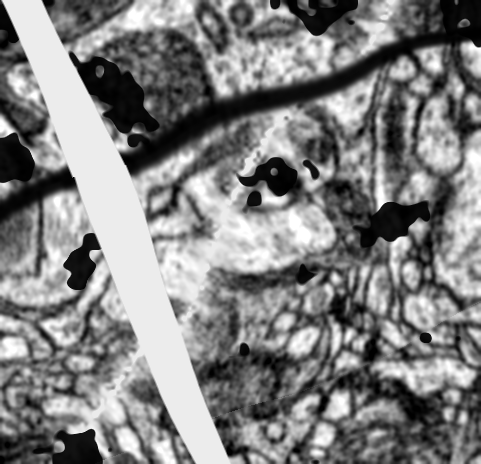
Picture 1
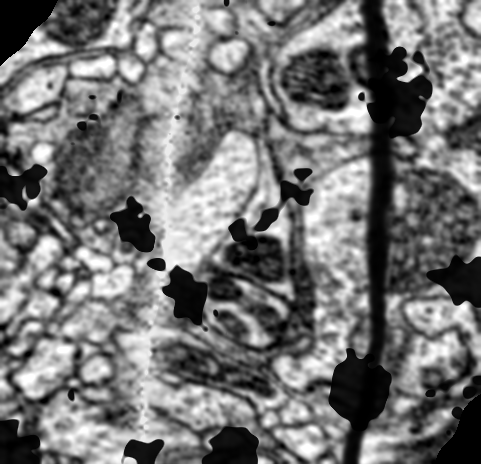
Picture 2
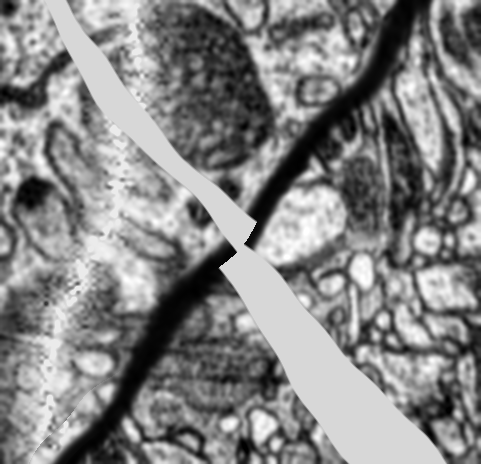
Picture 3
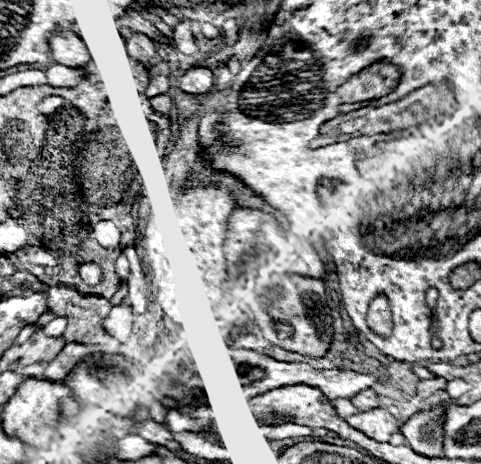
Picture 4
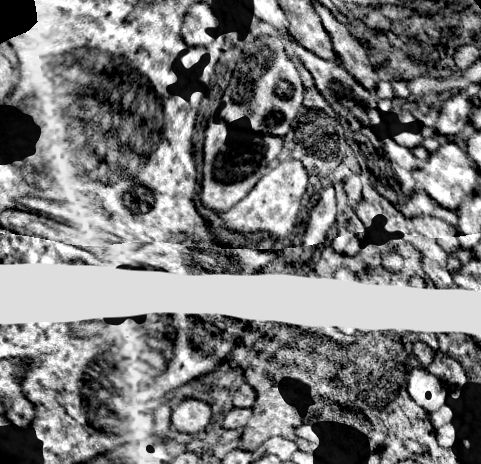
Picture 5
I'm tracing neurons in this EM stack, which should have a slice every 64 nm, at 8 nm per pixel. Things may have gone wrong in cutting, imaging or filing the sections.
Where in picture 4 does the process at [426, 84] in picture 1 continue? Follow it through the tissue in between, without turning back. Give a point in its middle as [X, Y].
[344, 408]

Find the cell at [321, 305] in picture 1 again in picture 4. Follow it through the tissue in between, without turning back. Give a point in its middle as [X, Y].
[121, 269]

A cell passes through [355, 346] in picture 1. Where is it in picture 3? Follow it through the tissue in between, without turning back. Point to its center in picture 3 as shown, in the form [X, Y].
[384, 321]

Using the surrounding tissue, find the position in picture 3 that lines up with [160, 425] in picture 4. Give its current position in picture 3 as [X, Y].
[439, 203]

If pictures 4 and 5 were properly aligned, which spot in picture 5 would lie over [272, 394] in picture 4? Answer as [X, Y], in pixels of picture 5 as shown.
[329, 55]

